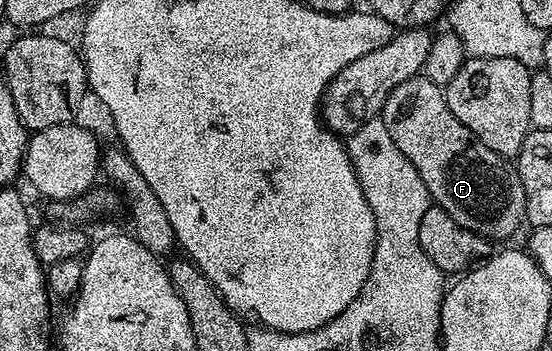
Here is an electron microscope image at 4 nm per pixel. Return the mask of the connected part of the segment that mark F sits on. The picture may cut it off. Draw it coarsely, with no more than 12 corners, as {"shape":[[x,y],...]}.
{"shape":[[403,80],[379,117],[430,199],[486,240],[526,221],[516,165]]}

